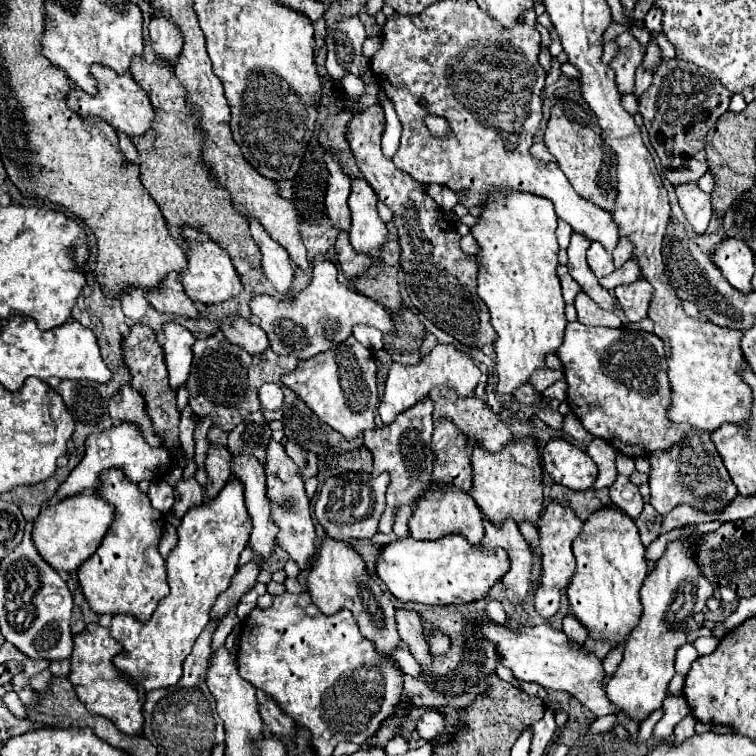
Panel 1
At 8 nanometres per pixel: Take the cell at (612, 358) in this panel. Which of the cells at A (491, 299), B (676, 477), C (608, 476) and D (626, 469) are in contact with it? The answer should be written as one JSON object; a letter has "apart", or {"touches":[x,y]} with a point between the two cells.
{"A":{"touches":[563,338]},"B":{"touches":[669,447]},"C":{"touches":[608,443]},"D":{"touches":[626,455]}}

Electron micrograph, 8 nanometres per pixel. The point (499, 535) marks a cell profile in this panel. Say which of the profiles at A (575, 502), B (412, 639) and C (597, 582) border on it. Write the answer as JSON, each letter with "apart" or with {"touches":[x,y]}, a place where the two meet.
{"A":"apart","B":"apart","C":"apart"}

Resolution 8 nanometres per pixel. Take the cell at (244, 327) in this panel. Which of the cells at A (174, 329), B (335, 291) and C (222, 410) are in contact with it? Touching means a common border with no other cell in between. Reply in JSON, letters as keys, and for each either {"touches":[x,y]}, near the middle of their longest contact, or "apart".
{"A":"apart","B":{"touches":[265,334]},"C":{"touches":[242,347]}}

